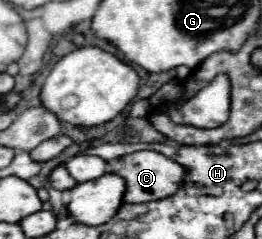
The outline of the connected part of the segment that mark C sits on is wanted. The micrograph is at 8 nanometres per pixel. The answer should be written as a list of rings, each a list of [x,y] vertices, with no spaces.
[[[156,151],[128,153],[128,155],[120,157],[120,161],[122,161],[122,169],[112,171],[112,173],[126,181],[124,203],[144,203],[144,201],[158,201],[158,199],[170,197],[178,191],[178,187],[184,181],[184,167],[180,167],[172,159],[168,159]]]

